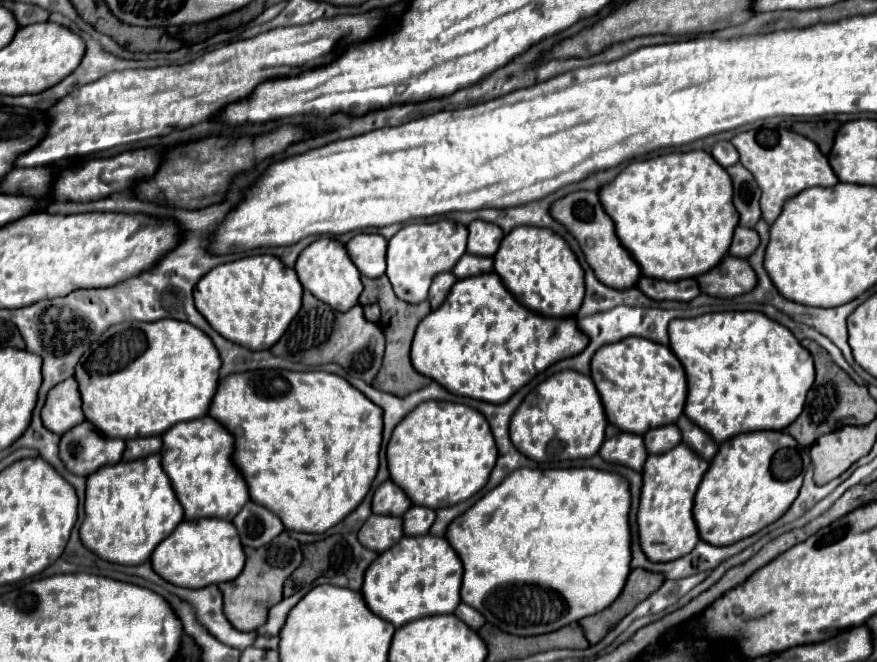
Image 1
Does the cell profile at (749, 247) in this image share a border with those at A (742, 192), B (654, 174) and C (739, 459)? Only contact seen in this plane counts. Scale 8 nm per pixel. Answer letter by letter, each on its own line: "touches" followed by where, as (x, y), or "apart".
A: touches (745, 226)
B: touches (731, 239)
C: apart

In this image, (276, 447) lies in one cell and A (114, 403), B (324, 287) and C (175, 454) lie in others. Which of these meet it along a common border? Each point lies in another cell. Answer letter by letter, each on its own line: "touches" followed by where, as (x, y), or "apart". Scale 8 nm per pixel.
A: touches (213, 396)
B: apart
C: touches (231, 453)

